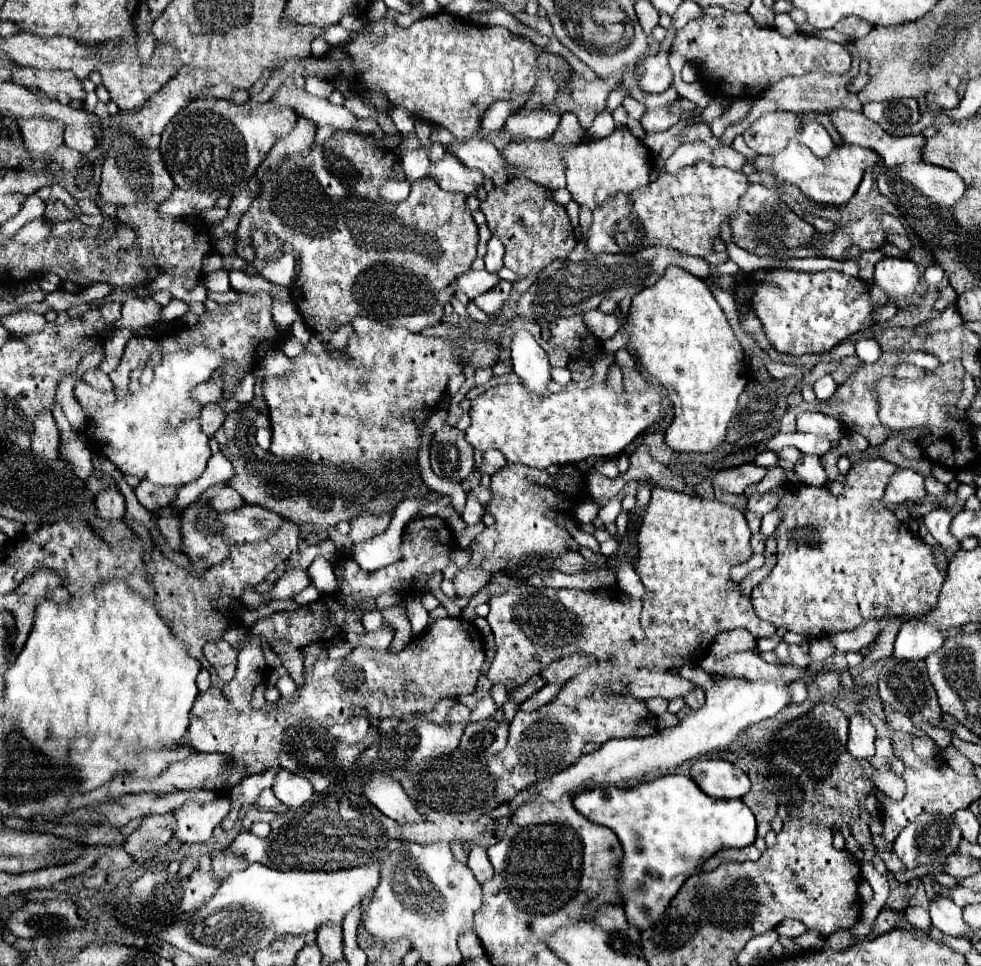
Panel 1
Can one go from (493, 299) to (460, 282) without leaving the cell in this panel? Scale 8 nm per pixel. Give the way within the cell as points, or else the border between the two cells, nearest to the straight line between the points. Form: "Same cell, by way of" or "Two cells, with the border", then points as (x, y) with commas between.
Two cells, with the border (474, 301), (480, 294), (483, 294), (484, 292), (491, 290), (501, 280)

